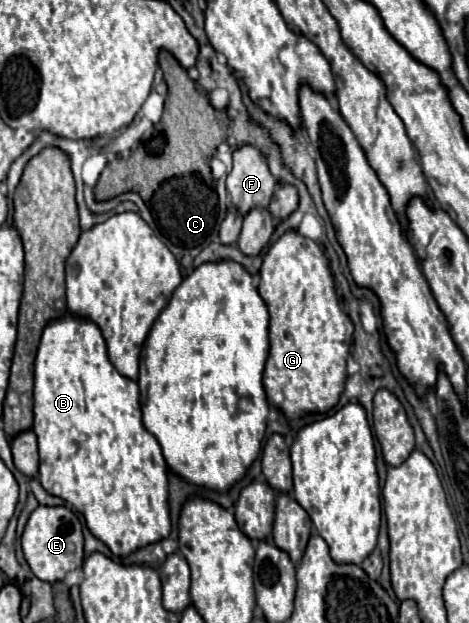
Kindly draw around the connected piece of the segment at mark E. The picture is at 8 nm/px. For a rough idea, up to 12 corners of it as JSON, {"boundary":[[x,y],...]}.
{"boundary":[[38,505],[22,533],[32,573],[48,583],[84,563],[82,523]]}

